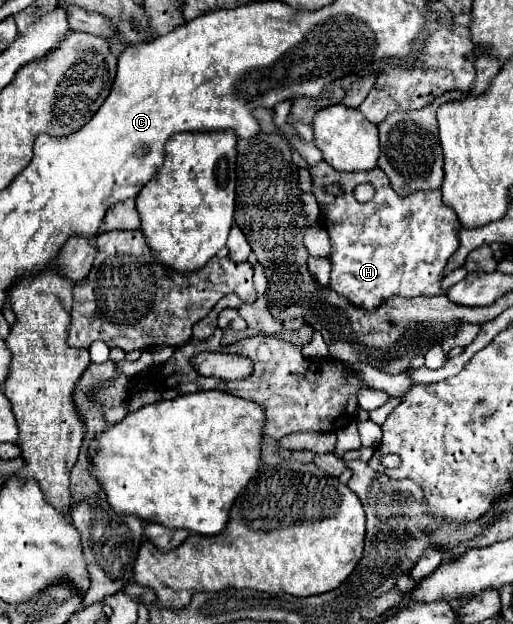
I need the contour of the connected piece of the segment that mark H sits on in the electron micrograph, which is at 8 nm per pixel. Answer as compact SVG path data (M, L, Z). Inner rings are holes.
M319 162L309 172L313 176L313 194L325 210L321 224L327 226L331 236L329 260L335 260L331 270L333 290L369 310L393 295L413 298L443 294L443 270L449 256L457 250L457 230L461 224L455 212L443 206L441 190L399 196L379 168L369 172L337 172L327 162ZM361 182L375 186L373 200L365 204L353 198L353 188ZM327 186L339 186L343 194L333 196L325 192Z

